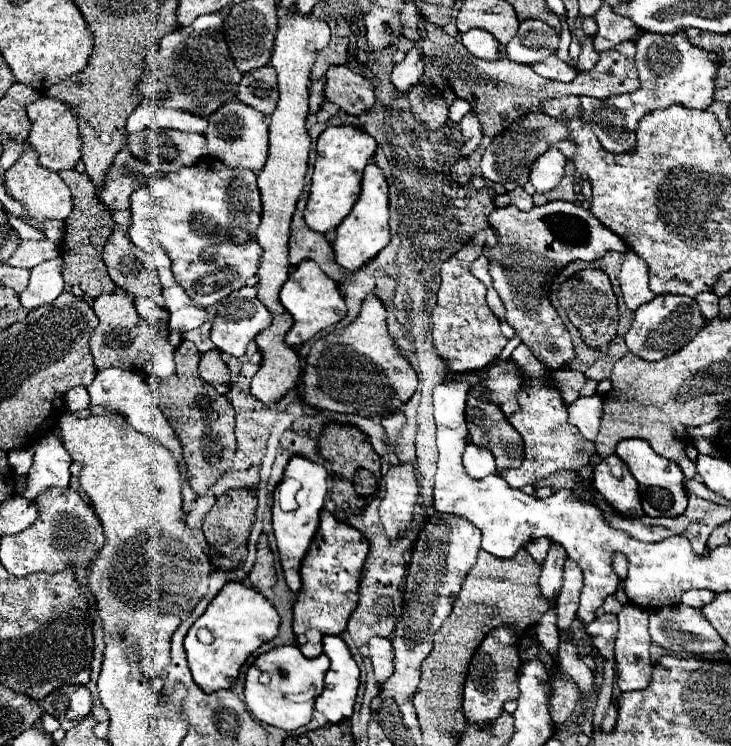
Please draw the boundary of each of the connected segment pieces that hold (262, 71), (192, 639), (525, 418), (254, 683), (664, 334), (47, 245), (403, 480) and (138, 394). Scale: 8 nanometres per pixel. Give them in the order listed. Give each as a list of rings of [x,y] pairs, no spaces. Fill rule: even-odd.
[[[271,66],[245,72],[239,82],[237,98],[251,108],[257,108],[263,116],[269,116],[277,106],[277,76]]]
[[[227,582],[223,590],[211,600],[209,608],[203,612],[203,616],[197,618],[197,622],[189,628],[185,636],[185,652],[189,670],[193,674],[195,684],[205,692],[217,692],[223,688],[231,688],[239,676],[241,666],[245,660],[263,644],[277,636],[279,628],[279,614],[277,610],[265,600],[263,594],[257,590],[241,584],[241,582]],[[201,628],[207,628],[215,640],[211,644],[201,644],[197,640],[197,632]]]
[[[519,344],[513,350],[511,360],[521,368],[525,380],[525,388],[517,392],[517,402],[521,408],[513,416],[509,416],[509,422],[523,436],[525,460],[521,468],[499,472],[499,476],[503,476],[503,480],[513,488],[523,488],[557,470],[581,470],[583,466],[589,466],[591,458],[595,456],[595,446],[589,440],[581,440],[577,428],[567,422],[567,404],[561,402],[561,392],[557,392],[557,388],[549,384],[549,372],[545,370],[545,366],[531,354],[529,348],[525,348],[525,344]]]
[[[281,646],[261,654],[247,670],[245,676],[245,702],[253,716],[269,726],[283,730],[297,730],[311,722],[315,698],[323,692],[323,678],[329,670],[325,654],[305,658],[297,646]]]
[[[655,296],[651,302],[643,304],[635,310],[635,320],[625,334],[625,344],[631,354],[639,358],[651,358],[661,360],[673,352],[677,352],[681,346],[685,346],[701,328],[705,322],[699,306],[693,298],[687,296]]]
[[[21,240],[19,248],[15,250],[15,254],[7,260],[11,266],[21,266],[21,268],[33,268],[39,262],[45,262],[49,258],[59,256],[59,248],[55,242],[51,240]]]
[[[409,462],[391,466],[385,474],[385,498],[379,508],[381,522],[391,540],[399,536],[401,526],[411,526],[417,496],[419,486],[415,468]]]
[[[121,368],[99,370],[95,380],[89,384],[87,392],[89,392],[89,404],[91,406],[103,406],[109,414],[121,416],[131,428],[149,436],[153,442],[161,444],[163,448],[167,448],[173,454],[175,462],[177,462],[177,468],[179,468],[179,474],[181,474],[181,488],[185,486],[185,478],[183,478],[183,472],[181,472],[181,462],[183,462],[181,444],[179,444],[173,428],[169,426],[167,418],[163,416],[163,412],[157,408],[155,398],[151,394],[149,386],[147,386],[147,374],[145,372],[141,372],[141,370],[127,372],[127,370],[121,370]]]

